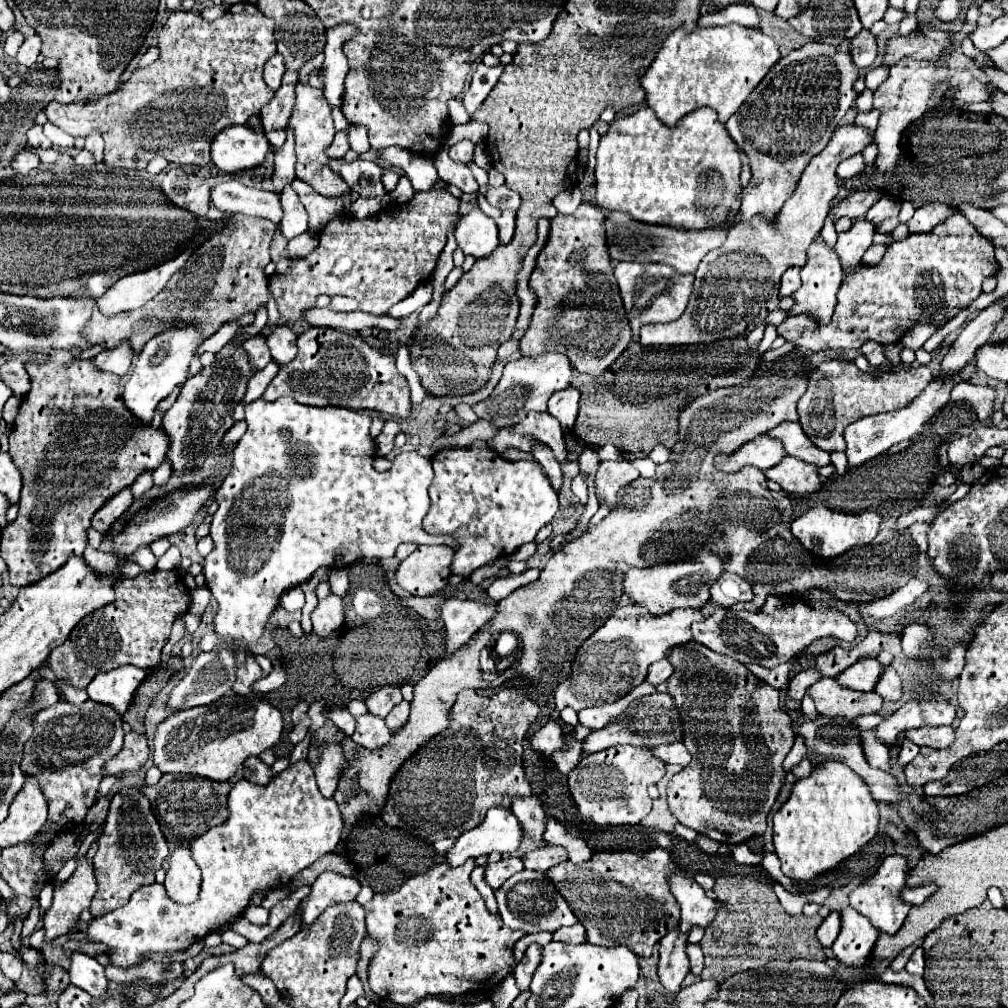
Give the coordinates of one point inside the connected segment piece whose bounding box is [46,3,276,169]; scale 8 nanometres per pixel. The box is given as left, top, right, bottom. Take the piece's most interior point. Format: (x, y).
(209, 74)

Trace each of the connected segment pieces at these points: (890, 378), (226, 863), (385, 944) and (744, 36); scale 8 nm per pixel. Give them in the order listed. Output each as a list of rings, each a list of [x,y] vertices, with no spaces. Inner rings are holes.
[[[838,359],[826,361],[810,373],[808,389],[804,397],[798,401],[800,425],[804,427],[806,435],[814,441],[816,447],[824,451],[844,452],[846,449],[844,427],[848,423],[866,415],[896,411],[910,405],[910,401],[926,389],[926,383],[930,383],[930,379],[932,373],[928,367],[900,369],[874,377],[870,373],[862,373],[852,361],[850,363]],[[830,407],[832,407],[832,417],[830,417]]]
[[[308,761],[292,763],[288,769],[272,777],[268,785],[256,785],[250,783],[248,779],[236,781],[228,795],[228,813],[230,815],[222,825],[208,829],[192,843],[192,857],[202,869],[202,891],[198,901],[190,905],[174,903],[166,895],[166,887],[162,883],[152,883],[140,887],[124,907],[110,911],[108,915],[94,917],[88,923],[86,929],[88,941],[110,947],[106,955],[110,957],[114,967],[130,969],[130,967],[140,967],[146,961],[152,961],[162,965],[162,975],[168,975],[172,967],[172,957],[176,953],[190,949],[196,941],[204,939],[208,933],[216,933],[222,927],[232,925],[250,907],[254,895],[260,895],[260,899],[264,901],[270,891],[286,887],[296,873],[312,865],[320,855],[334,851],[344,831],[344,819],[338,811],[338,803],[334,803],[334,799],[326,799],[318,791],[314,771],[308,765]]]
[[[466,861],[460,867],[434,865],[422,875],[410,877],[398,891],[374,893],[364,905],[368,937],[378,945],[368,965],[368,981],[382,999],[410,1007],[428,995],[462,995],[480,985],[494,985],[512,973],[516,965],[512,949],[524,931],[512,931],[500,917],[488,913],[482,895],[470,883],[474,867],[474,861]]]
[[[680,27],[668,35],[658,57],[642,77],[646,103],[668,127],[674,127],[680,117],[698,107],[714,109],[720,121],[726,123],[778,59],[780,51],[774,39],[754,27],[698,27],[690,33],[684,33],[684,27]]]

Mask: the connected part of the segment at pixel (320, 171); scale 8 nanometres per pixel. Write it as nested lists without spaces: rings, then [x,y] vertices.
[[[296,163],[296,177],[310,183],[324,197],[336,199],[350,191],[348,183],[322,163]]]

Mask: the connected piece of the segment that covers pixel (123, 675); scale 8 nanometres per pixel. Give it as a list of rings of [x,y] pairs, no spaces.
[[[132,665],[116,667],[114,671],[100,671],[94,677],[94,681],[90,681],[86,691],[92,701],[108,703],[114,709],[118,709],[120,715],[124,715],[132,701],[134,691],[146,679],[146,675],[148,675],[146,669],[138,669]]]

